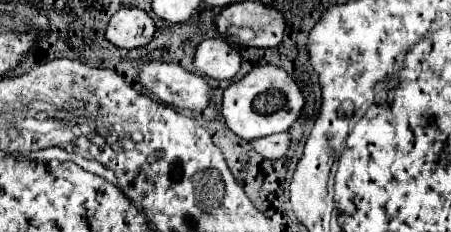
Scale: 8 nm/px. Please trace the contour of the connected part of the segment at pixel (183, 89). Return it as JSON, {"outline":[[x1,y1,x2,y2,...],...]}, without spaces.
{"outline":[[151,61,141,69,139,83,155,93,163,103,179,109,201,111,209,105,213,91,203,77,185,71,181,65]]}

